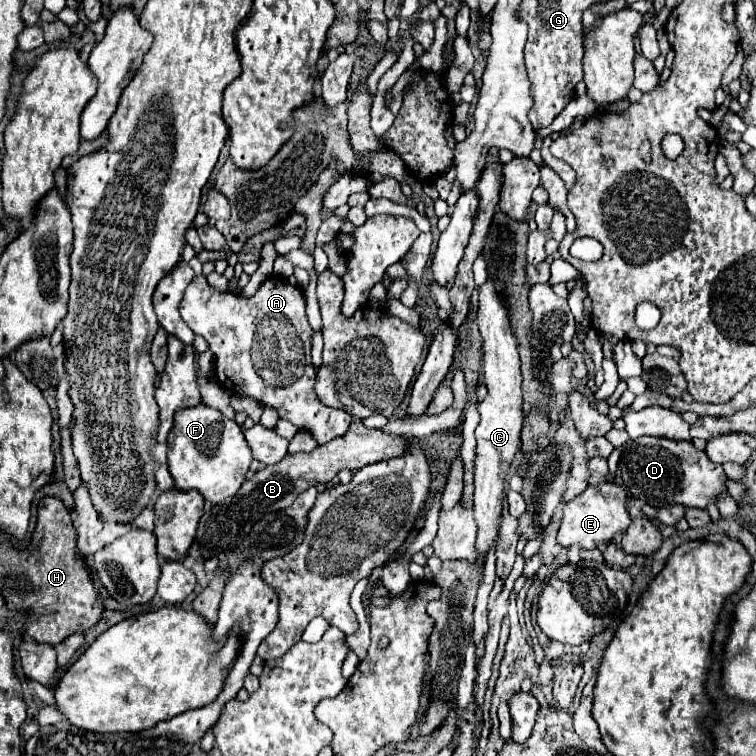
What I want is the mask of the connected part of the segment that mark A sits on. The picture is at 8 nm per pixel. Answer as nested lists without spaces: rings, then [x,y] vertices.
[[[200,274],[200,276],[194,276],[194,280],[188,284],[184,298],[180,302],[182,320],[190,326],[194,334],[204,336],[206,342],[210,344],[210,352],[216,356],[214,374],[218,382],[224,388],[228,388],[228,392],[236,396],[250,396],[260,404],[274,408],[280,418],[292,422],[298,430],[310,432],[318,444],[326,444],[348,430],[352,416],[348,416],[348,412],[344,410],[324,406],[314,392],[316,370],[310,358],[312,328],[308,324],[304,310],[306,310],[306,298],[302,288],[292,286],[286,278],[276,274],[266,278],[252,298],[240,298],[230,292],[220,294],[214,288],[210,288],[210,284],[206,282],[206,276]]]

